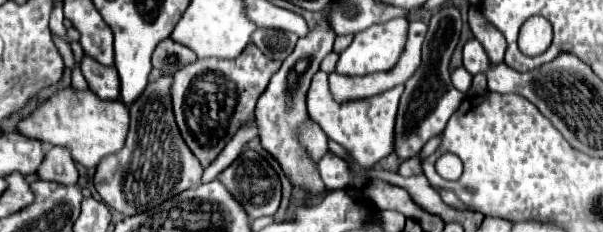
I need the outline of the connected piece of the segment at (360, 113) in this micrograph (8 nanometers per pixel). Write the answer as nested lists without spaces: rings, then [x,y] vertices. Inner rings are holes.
[[[318,71],[312,79],[310,91],[308,91],[308,115],[322,127],[322,131],[344,145],[344,149],[352,155],[354,171],[358,175],[366,177],[364,169],[372,167],[376,161],[384,159],[390,155],[394,149],[394,127],[400,98],[404,87],[394,87],[382,95],[362,99],[362,101],[352,101],[352,103],[334,103],[330,91],[328,91],[328,75]]]

